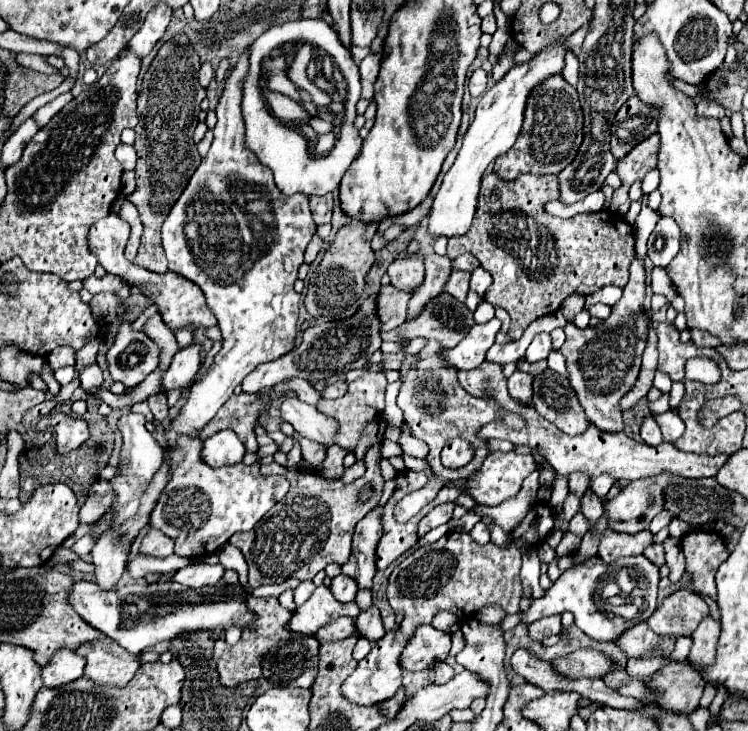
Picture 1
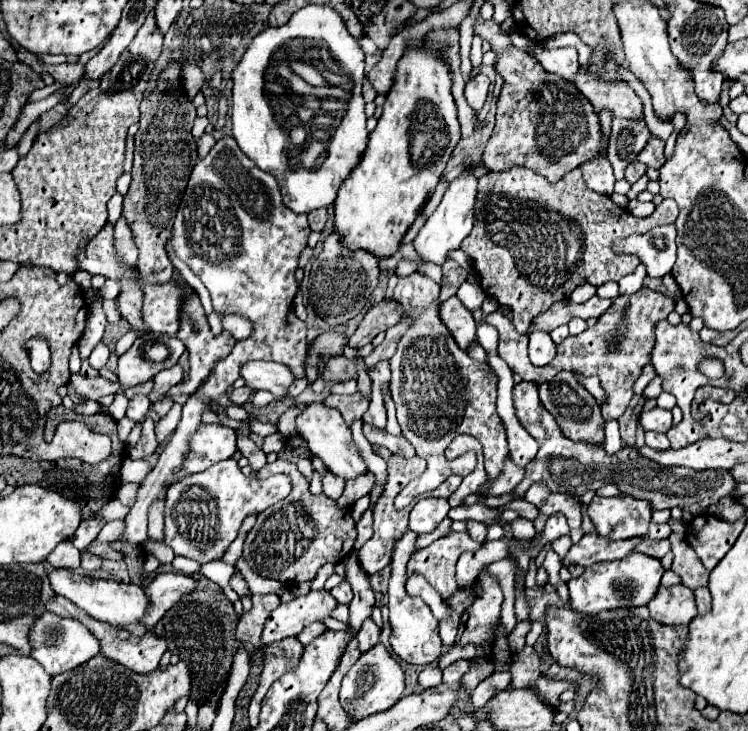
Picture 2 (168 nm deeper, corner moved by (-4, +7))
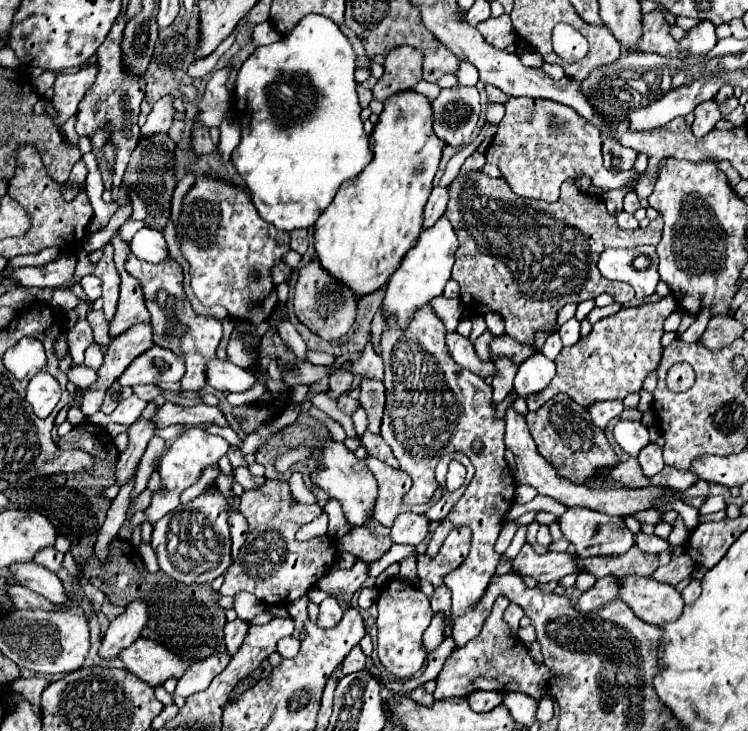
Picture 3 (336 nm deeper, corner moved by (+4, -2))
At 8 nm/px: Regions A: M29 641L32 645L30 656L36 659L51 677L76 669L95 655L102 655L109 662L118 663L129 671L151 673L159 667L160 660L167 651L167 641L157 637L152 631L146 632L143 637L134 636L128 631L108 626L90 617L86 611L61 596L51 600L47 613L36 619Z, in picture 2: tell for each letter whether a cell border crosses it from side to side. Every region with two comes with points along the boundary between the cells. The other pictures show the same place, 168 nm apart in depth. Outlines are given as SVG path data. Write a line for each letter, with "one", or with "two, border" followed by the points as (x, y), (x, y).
A: two, border (47, 612), (51, 611), (61, 616), (75, 618), (96, 639), (99, 644), (99, 654)

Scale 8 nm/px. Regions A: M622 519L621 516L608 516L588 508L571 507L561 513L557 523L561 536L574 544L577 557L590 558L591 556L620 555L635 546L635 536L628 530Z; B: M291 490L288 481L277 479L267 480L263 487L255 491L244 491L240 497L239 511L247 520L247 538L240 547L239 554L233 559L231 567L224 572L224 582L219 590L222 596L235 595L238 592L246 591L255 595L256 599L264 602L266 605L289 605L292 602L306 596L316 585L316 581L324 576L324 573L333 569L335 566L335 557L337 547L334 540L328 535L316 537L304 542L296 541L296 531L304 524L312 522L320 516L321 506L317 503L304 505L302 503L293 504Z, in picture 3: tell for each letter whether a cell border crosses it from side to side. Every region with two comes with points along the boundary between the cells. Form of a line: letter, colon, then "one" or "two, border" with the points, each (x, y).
A: one
B: one

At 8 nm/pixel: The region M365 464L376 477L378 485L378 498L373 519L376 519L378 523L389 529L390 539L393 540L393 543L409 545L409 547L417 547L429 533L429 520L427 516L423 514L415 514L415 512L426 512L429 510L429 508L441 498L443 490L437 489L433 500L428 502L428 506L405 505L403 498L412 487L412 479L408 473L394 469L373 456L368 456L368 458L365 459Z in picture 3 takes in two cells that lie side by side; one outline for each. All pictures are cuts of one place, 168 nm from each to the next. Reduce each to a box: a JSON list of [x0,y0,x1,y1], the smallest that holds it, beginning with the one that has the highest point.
[[365,456,443,529],[389,511,429,547]]

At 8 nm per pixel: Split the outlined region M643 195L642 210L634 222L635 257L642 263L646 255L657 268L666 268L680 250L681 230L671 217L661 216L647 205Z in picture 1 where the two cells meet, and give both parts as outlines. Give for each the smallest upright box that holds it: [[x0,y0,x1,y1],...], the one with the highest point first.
[[633,195,661,263],[647,216,681,268]]

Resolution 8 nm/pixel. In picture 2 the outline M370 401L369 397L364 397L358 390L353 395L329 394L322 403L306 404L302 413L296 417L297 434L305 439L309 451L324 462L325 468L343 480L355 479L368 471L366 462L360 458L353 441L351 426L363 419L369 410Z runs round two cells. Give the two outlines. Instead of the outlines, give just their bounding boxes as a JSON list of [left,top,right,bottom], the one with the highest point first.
[[323,390,371,426],[296,402,368,480]]

